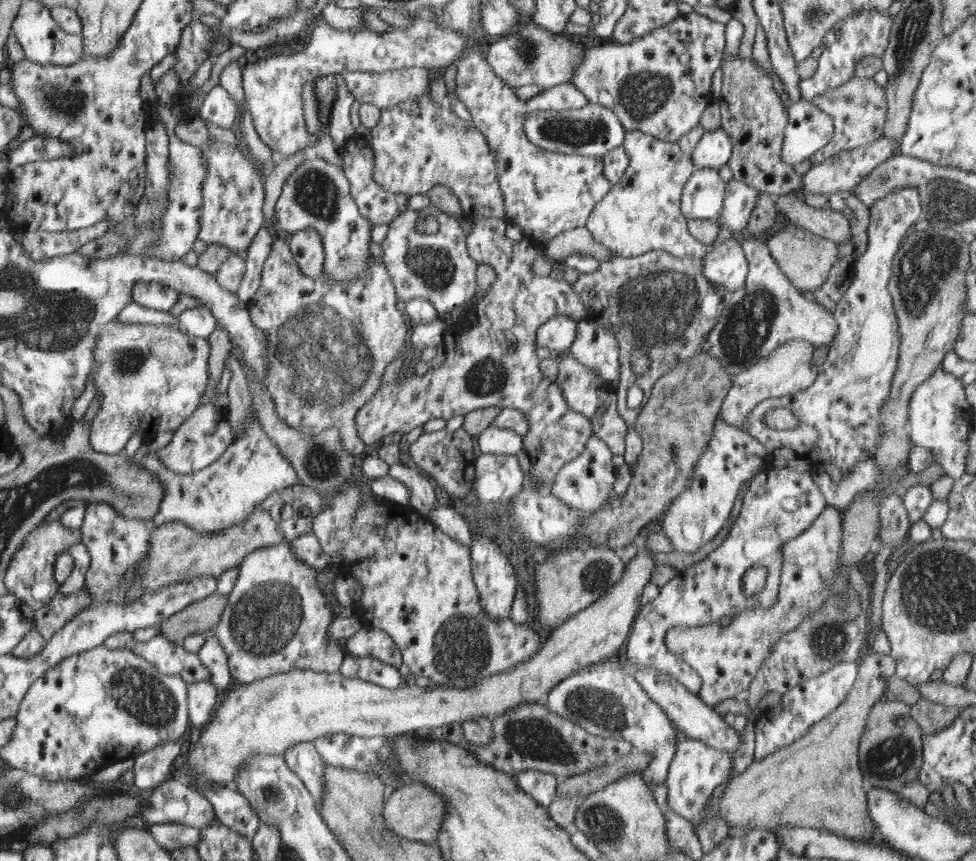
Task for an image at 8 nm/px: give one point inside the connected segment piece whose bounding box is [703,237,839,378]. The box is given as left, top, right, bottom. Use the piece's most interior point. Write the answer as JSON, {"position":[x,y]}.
{"position":[767,311]}

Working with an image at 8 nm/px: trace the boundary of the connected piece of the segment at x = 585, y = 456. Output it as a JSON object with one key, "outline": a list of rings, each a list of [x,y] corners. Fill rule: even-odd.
{"outline":[[[594,435],[590,438],[584,452],[570,462],[569,466],[562,465],[556,473],[550,494],[559,498],[564,504],[583,512],[596,511],[608,503],[613,497],[614,481],[617,479],[617,468],[613,463],[612,451],[606,443]]]}

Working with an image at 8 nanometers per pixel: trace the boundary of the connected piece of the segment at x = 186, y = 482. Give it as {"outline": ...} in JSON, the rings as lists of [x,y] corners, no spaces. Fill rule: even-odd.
{"outline":[[[253,419],[251,424],[246,427],[246,433],[236,439],[224,451],[224,454],[206,468],[197,470],[190,474],[178,474],[173,470],[168,470],[157,457],[156,451],[150,451],[140,460],[141,467],[148,469],[153,475],[156,475],[161,483],[165,486],[165,498],[161,502],[159,513],[152,520],[155,527],[159,527],[168,522],[183,522],[194,532],[219,532],[233,528],[246,520],[253,510],[266,501],[274,492],[284,490],[297,484],[297,471],[291,466],[291,462],[281,451],[278,450],[277,444],[262,430],[259,419]]]}

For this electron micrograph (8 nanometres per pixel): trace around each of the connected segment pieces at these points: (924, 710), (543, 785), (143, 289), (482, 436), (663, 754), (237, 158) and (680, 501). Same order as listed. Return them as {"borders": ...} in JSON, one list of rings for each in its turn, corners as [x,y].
{"borders":[[[[922,699],[912,706],[911,717],[920,725],[924,735],[934,735],[950,726],[959,714],[953,708],[944,708]]],[[[526,769],[514,774],[514,778],[520,789],[536,799],[542,806],[548,808],[556,797],[559,779],[553,774]]],[[[138,281],[133,286],[131,300],[150,310],[169,311],[179,296],[177,290],[172,290],[160,281]]],[[[489,425],[479,434],[481,454],[515,455],[524,449],[523,435],[515,430]]],[[[611,660],[582,668],[551,689],[551,694],[544,697],[543,701],[549,710],[585,727],[592,735],[632,742],[636,752],[649,752],[651,759],[647,764],[646,775],[655,784],[667,780],[681,735],[662,707],[649,697],[625,666],[618,666]]],[[[214,138],[206,147],[199,146],[200,154],[206,162],[206,181],[202,185],[202,208],[199,218],[200,230],[197,238],[208,245],[215,244],[228,247],[232,254],[245,250],[250,246],[256,232],[262,228],[264,217],[262,206],[265,206],[264,186],[260,184],[260,176],[252,168],[250,162],[242,156],[239,146],[231,146],[228,143],[217,142]]],[[[720,419],[715,420],[715,429],[702,456],[695,464],[692,482],[675,499],[673,499],[660,518],[661,531],[666,534],[670,544],[676,552],[698,552],[704,544],[712,540],[724,524],[728,521],[730,512],[734,508],[736,496],[740,487],[750,482],[756,476],[760,466],[768,466],[772,463],[770,456],[767,456],[766,449],[761,442],[750,436],[747,431],[732,426],[730,423]]]]}

